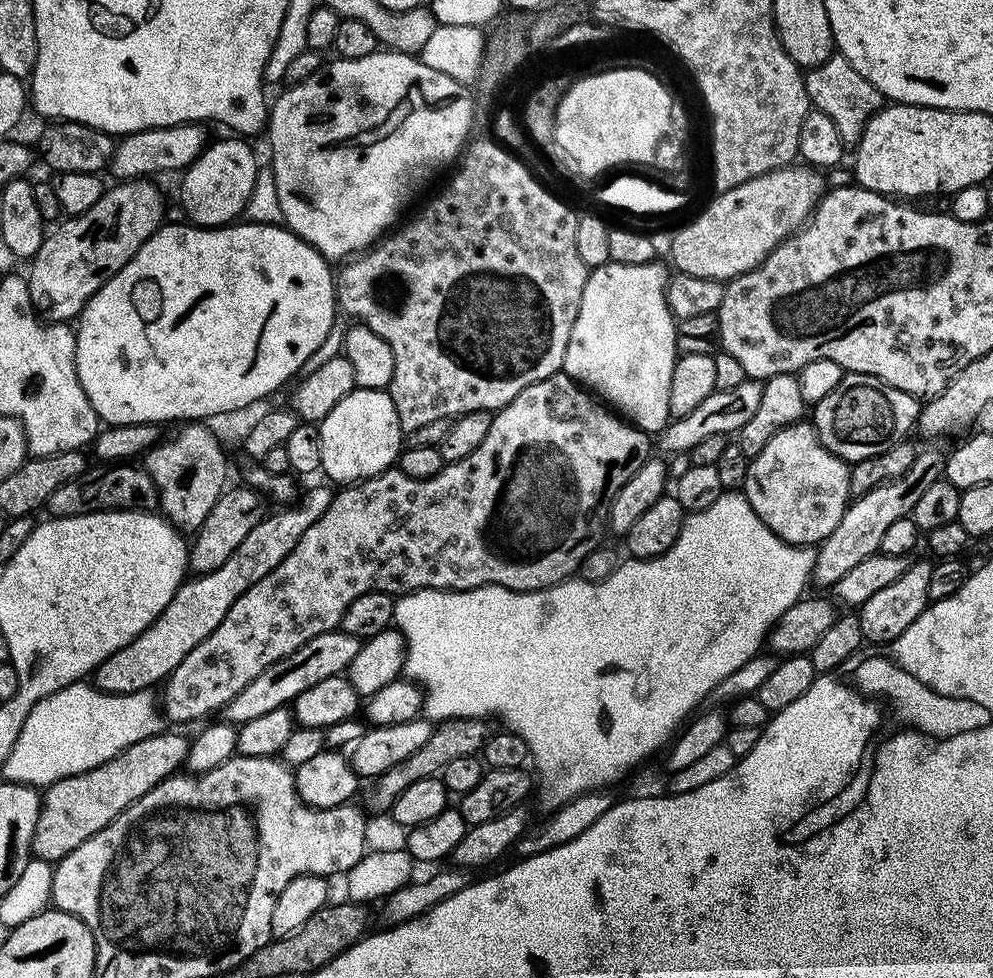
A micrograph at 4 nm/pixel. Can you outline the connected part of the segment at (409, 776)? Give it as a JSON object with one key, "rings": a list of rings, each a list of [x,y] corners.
{"rings":[[[454,718],[453,720],[441,720],[433,727],[430,738],[410,758],[398,762],[398,766],[390,766],[386,774],[382,774],[376,781],[376,804],[384,810],[391,809],[392,804],[413,782],[418,782],[427,776],[440,776],[445,766],[453,758],[466,758],[484,751],[484,744],[490,735],[489,721],[484,718]]]}

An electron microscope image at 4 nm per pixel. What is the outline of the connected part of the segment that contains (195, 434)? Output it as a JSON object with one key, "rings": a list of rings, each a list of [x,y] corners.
{"rings":[[[188,422],[177,428],[169,440],[161,439],[144,453],[142,467],[154,478],[158,508],[164,519],[181,533],[192,534],[206,522],[206,514],[214,510],[214,502],[226,491],[228,460],[224,457],[225,447],[204,422]]]}

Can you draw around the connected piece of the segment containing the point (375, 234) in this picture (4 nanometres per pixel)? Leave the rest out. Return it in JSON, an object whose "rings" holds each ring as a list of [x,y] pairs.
{"rings":[[[377,50],[366,58],[353,60],[336,58],[333,61],[333,64],[325,63],[304,81],[285,87],[285,92],[276,101],[274,99],[271,101],[266,125],[266,137],[268,136],[268,144],[272,147],[270,167],[274,174],[274,182],[278,182],[278,202],[282,202],[283,223],[288,231],[318,249],[329,262],[351,258],[377,243],[378,238],[383,237],[397,223],[396,215],[399,214],[400,207],[410,203],[412,195],[439,168],[446,167],[452,159],[453,163],[463,153],[470,140],[468,131],[472,128],[472,116],[474,117],[473,93],[454,78],[446,78],[446,74],[438,74],[438,70],[430,70],[430,66],[423,64],[415,55],[395,50]]]}

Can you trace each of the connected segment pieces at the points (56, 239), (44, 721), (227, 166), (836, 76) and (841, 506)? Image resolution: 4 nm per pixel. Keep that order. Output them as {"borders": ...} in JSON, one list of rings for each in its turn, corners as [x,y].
{"borders":[[[[148,178],[113,183],[113,188],[112,185],[105,187],[102,198],[98,198],[86,214],[67,217],[53,227],[57,227],[53,232],[51,229],[45,235],[38,254],[30,261],[32,269],[26,272],[32,306],[41,320],[53,324],[75,321],[90,297],[111,276],[118,274],[118,270],[122,270],[122,266],[126,266],[126,262],[130,262],[140,247],[161,228],[166,220],[166,203],[152,183]]],[[[77,682],[50,694],[45,700],[39,700],[30,710],[22,726],[22,734],[18,734],[14,750],[10,750],[10,758],[6,758],[6,766],[2,769],[3,779],[14,784],[47,786],[67,776],[82,774],[94,766],[102,766],[122,750],[134,746],[134,742],[157,736],[162,731],[162,712],[157,697],[155,700],[152,695],[151,691],[110,694],[100,691],[91,683]]],[[[247,139],[220,140],[209,143],[192,165],[183,169],[179,207],[193,225],[202,228],[223,228],[244,216],[244,207],[254,190],[258,163]]],[[[839,54],[822,62],[822,66],[807,69],[804,72],[804,85],[809,105],[834,121],[834,126],[846,146],[855,146],[860,141],[866,122],[870,122],[872,115],[880,111],[886,100],[876,87],[866,82],[866,78],[862,78],[862,74],[858,74],[858,70],[854,70],[854,66],[850,66],[845,56]]],[[[811,423],[791,424],[778,430],[778,434],[762,446],[758,455],[749,459],[742,494],[750,502],[754,514],[762,518],[764,525],[775,536],[797,546],[819,546],[830,534],[834,534],[834,526],[842,522],[842,514],[850,503],[848,469],[845,461],[839,460],[830,454],[830,450],[826,450],[826,446],[822,446]]]]}

